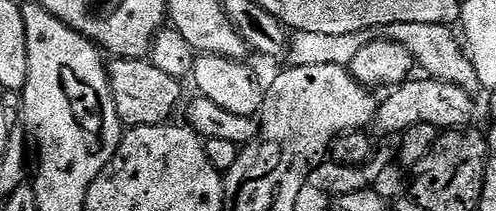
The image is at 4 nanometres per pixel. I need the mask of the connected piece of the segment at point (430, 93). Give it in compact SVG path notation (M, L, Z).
M411 77L389 92L385 100L379 102L378 111L374 114L373 130L383 131L386 135L397 136L407 131L412 125L431 123L439 129L462 129L474 115L474 103L462 87L452 81L436 80L429 77Z

